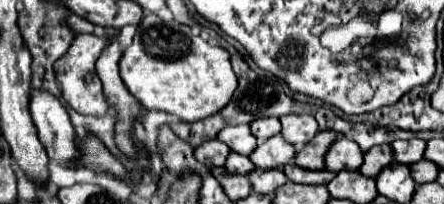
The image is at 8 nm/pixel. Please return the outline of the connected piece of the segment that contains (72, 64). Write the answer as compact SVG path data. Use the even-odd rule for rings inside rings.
M77 35L73 45L69 47L67 55L63 55L57 63L55 63L55 77L61 85L63 91L63 99L79 113L83 115L95 115L95 117L103 117L109 111L107 105L107 97L103 93L103 83L97 77L95 71L95 61L101 57L103 49L109 45L107 37L97 37L97 35Z

